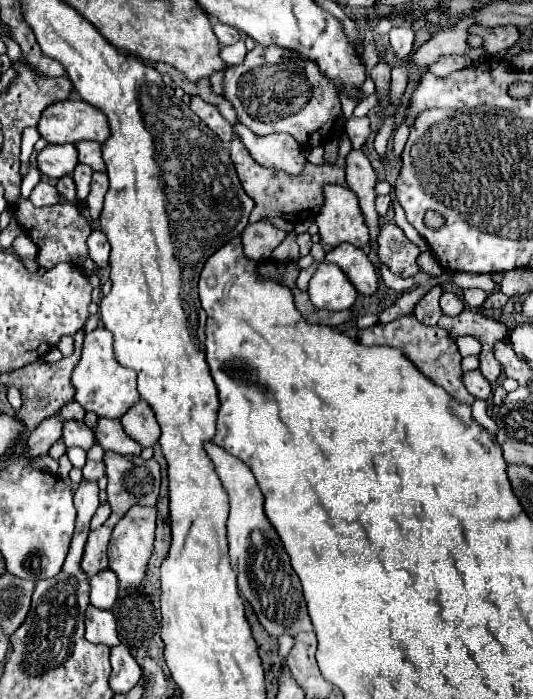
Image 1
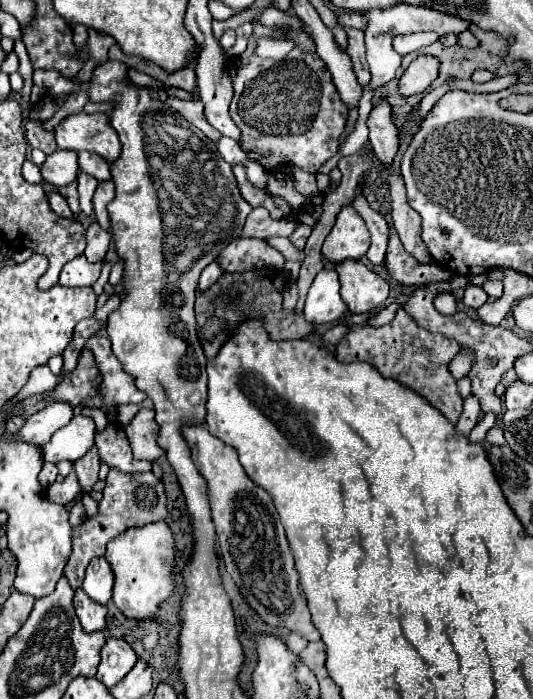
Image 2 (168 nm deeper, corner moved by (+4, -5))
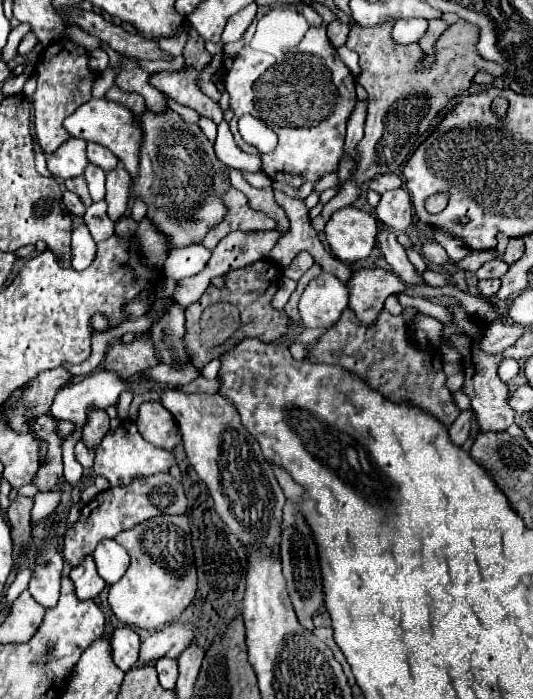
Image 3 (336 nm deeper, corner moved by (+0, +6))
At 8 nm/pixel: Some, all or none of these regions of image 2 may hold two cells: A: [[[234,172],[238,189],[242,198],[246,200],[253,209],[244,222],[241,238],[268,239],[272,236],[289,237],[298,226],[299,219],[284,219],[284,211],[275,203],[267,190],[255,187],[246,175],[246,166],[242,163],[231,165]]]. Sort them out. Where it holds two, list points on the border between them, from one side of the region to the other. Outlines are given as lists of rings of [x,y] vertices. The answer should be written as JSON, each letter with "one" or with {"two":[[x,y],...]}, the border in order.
{"A":{"two":[[253,207],[262,206],[274,219],[283,219]]}}

